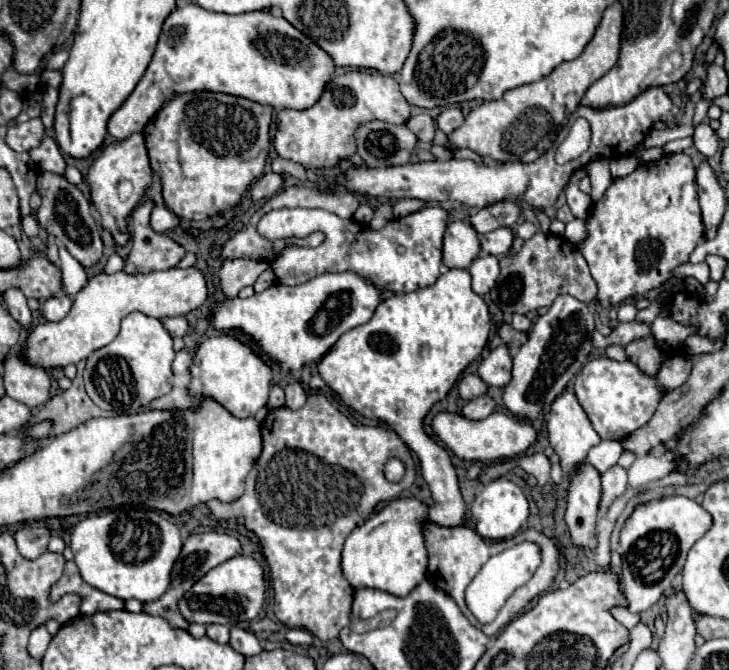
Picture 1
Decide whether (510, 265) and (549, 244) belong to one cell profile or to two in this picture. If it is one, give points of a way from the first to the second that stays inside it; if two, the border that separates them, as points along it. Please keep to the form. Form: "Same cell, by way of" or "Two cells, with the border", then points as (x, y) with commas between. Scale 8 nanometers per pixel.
Same cell, by way of (534, 246), (550, 255), (552, 247)

